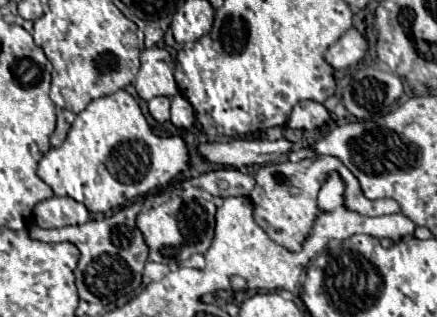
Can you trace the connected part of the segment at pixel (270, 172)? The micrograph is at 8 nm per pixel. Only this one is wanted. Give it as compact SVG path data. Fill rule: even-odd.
M317 155L313 159L303 159L299 163L285 161L285 163L263 165L257 171L257 175L255 175L257 185L255 185L253 193L249 195L251 201L253 201L253 207L255 207L255 221L257 221L257 225L275 243L279 243L281 247L285 247L289 251L299 251L303 241L305 241L305 237L311 231L311 225L313 225L317 213L319 213L319 209L317 209L319 187L321 187L321 183L327 179L327 175L331 171L337 171L343 177L343 181L347 183L345 203L347 203L347 207L351 207L351 211L357 211L357 213L367 215L367 217L391 215L391 213L399 213L401 211L397 201L393 201L393 199L377 199L377 201L365 199L365 195L363 195L363 191L359 187L359 181L355 179L355 175L337 157Z

